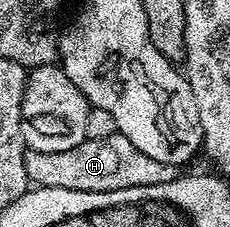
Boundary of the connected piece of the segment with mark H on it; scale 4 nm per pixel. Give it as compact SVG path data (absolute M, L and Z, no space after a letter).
M115 133L105 139L89 139L67 148L67 152L39 152L26 149L25 167L30 183L34 187L67 188L79 192L107 192L126 190L134 186L154 186L167 184L179 176L179 169L173 160L160 158L151 160L143 156L127 136Z

